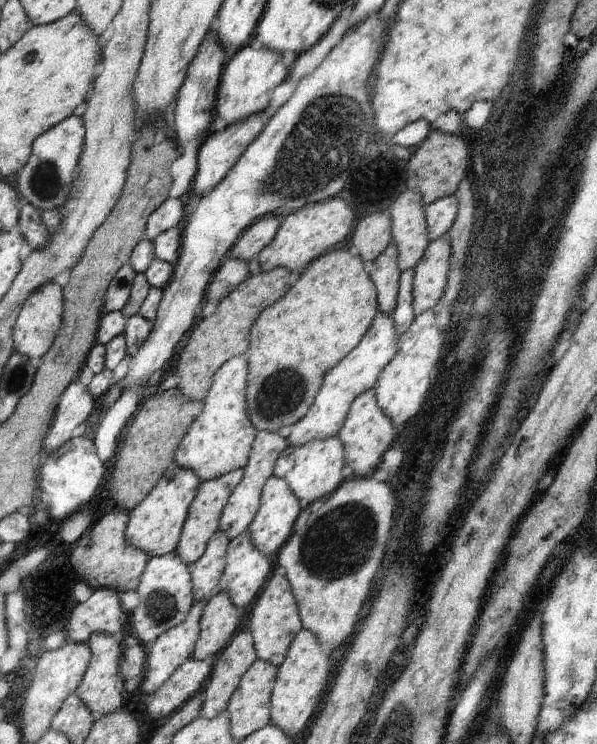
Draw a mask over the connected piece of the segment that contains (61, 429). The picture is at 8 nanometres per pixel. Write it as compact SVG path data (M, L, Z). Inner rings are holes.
M76 376L61 397L57 418L53 421L45 446L54 453L61 445L73 438L77 426L89 420L89 416L98 408L96 398L90 393L89 387Z

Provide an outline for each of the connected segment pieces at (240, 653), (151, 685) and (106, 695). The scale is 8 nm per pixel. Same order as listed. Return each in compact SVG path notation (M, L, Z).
M249 630L235 635L232 643L212 660L210 685L201 694L204 703L201 717L214 719L228 710L232 696L240 687L245 673L257 659L258 654L252 632Z
M207 601L195 602L190 608L187 620L161 635L155 642L148 644L150 653L148 674L145 675L142 690L151 697L189 660L196 650L200 639L200 620Z
M97 633L88 640L89 648L92 650L92 662L84 679L75 694L79 695L84 703L96 716L114 713L123 704L124 680L119 672L119 664L124 654L124 647L120 637L109 633Z

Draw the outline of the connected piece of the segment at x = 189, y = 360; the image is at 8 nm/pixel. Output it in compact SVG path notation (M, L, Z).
M274 268L271 272L251 275L217 304L212 315L199 322L176 360L175 374L180 378L177 388L185 398L189 401L204 401L216 372L231 359L246 354L251 346L252 326L261 313L289 292L289 273L289 269Z

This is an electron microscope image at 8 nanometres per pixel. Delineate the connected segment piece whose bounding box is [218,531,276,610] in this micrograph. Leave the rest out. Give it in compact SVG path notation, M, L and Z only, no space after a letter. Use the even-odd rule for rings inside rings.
M244 532L231 541L224 575L221 577L218 592L227 594L239 609L250 608L268 582L276 563L273 557L262 553L252 541L251 532Z

